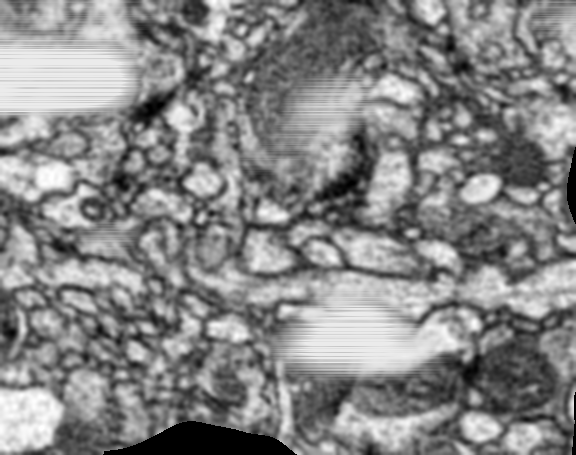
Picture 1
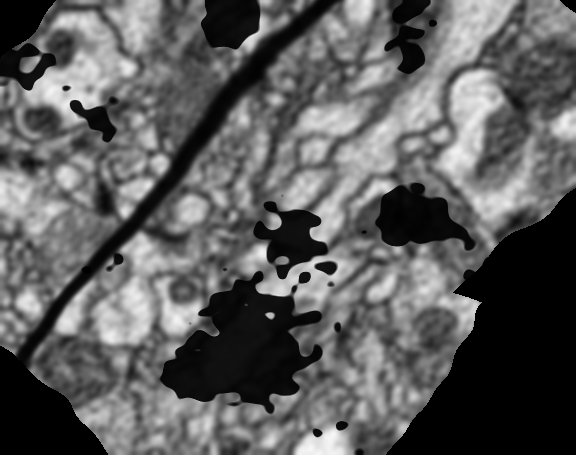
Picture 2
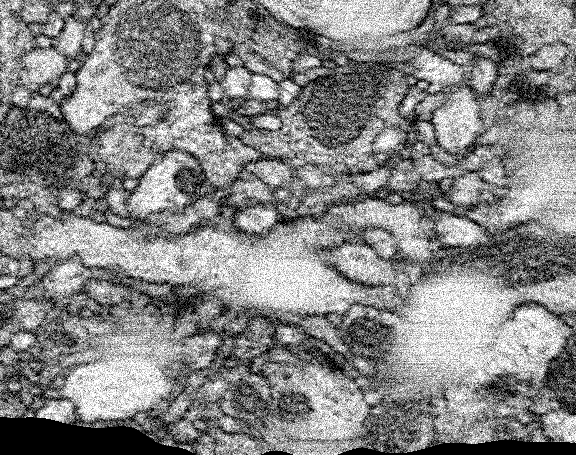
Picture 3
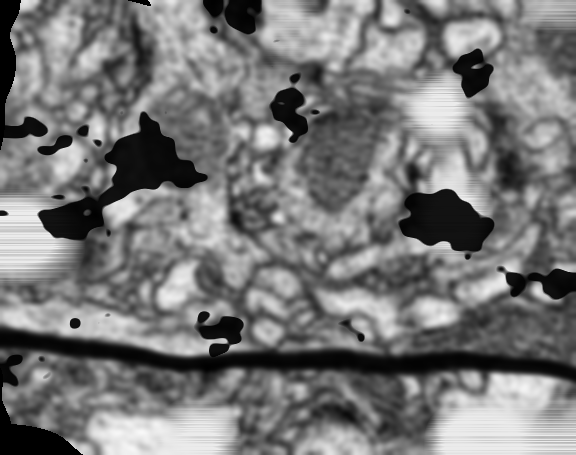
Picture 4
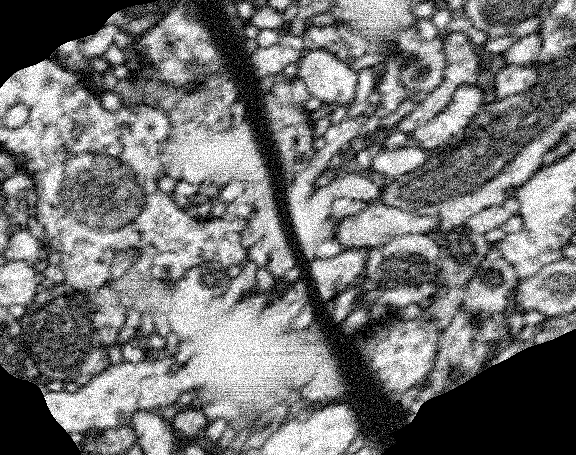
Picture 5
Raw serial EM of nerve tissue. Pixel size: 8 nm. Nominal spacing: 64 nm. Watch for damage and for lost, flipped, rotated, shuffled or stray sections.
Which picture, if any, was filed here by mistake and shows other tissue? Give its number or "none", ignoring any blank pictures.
none

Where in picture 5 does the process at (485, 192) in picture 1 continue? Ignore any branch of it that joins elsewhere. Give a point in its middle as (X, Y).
(433, 135)

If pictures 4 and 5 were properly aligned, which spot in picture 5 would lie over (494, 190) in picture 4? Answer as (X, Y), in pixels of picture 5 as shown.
(377, 50)

